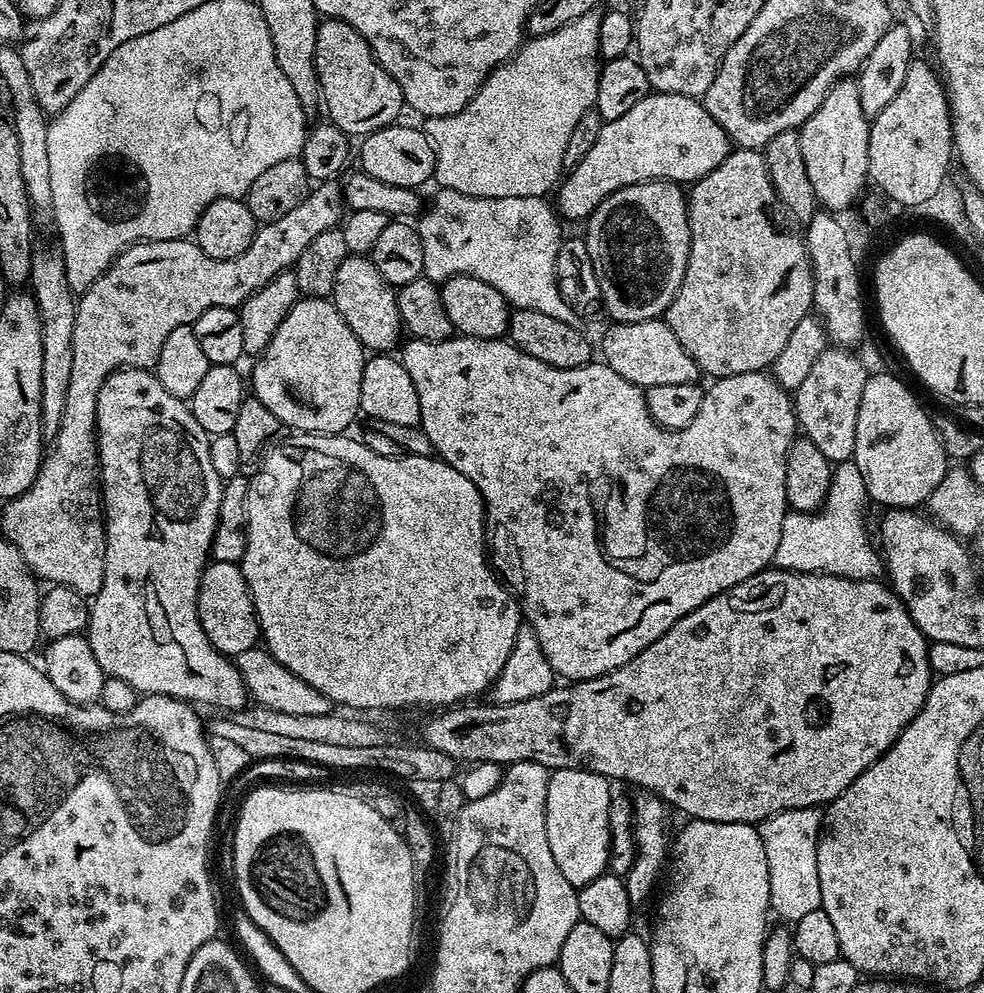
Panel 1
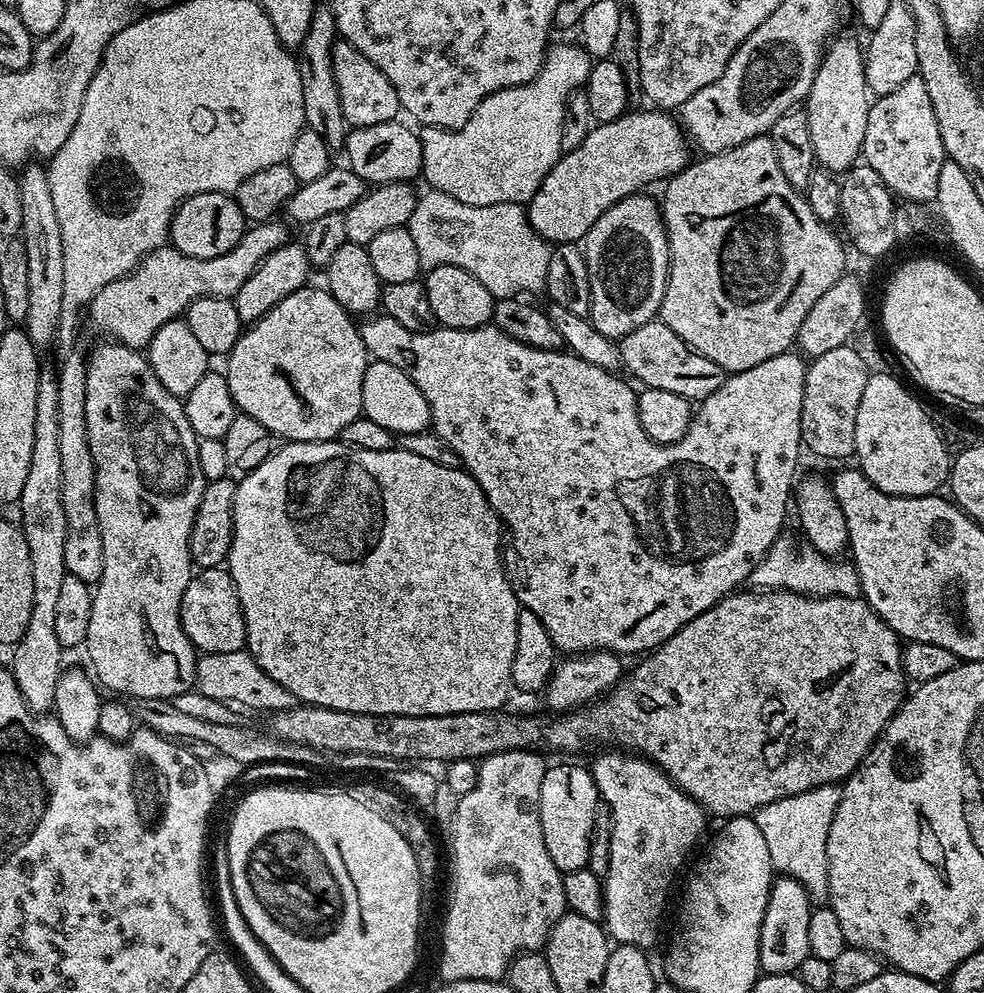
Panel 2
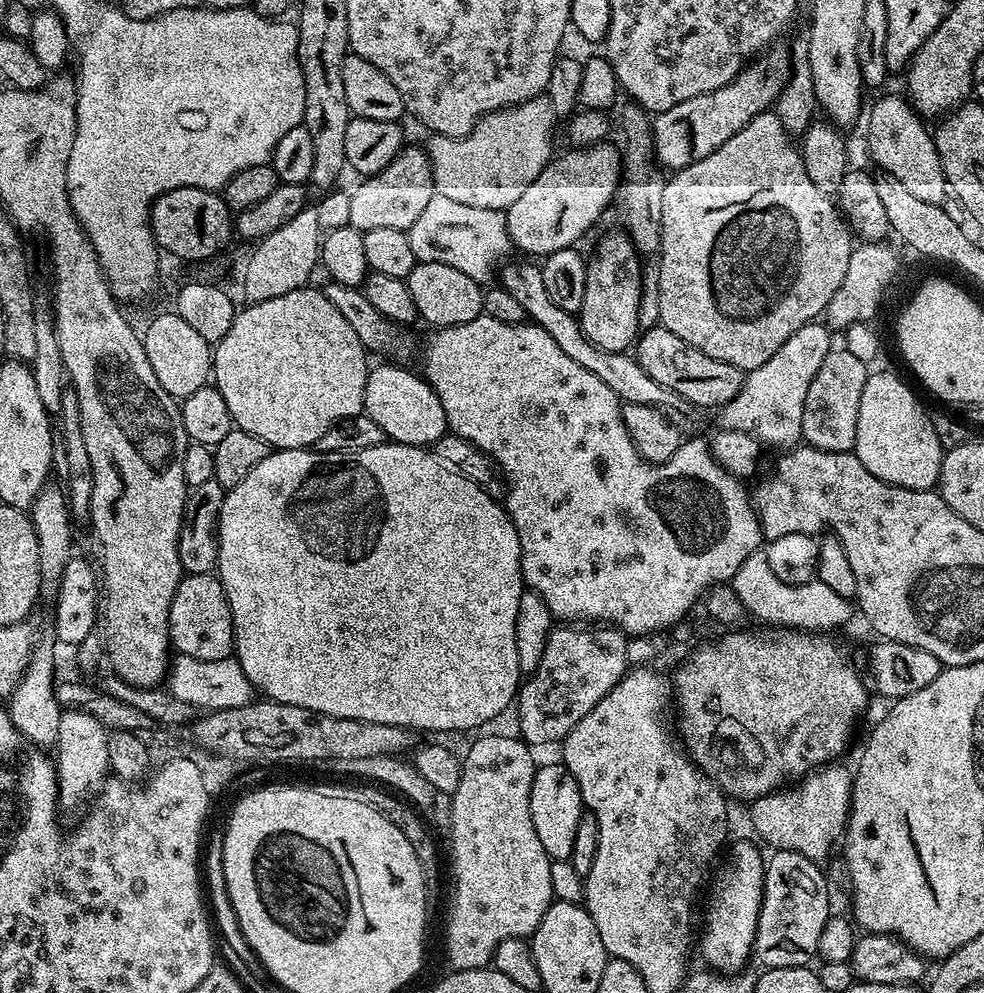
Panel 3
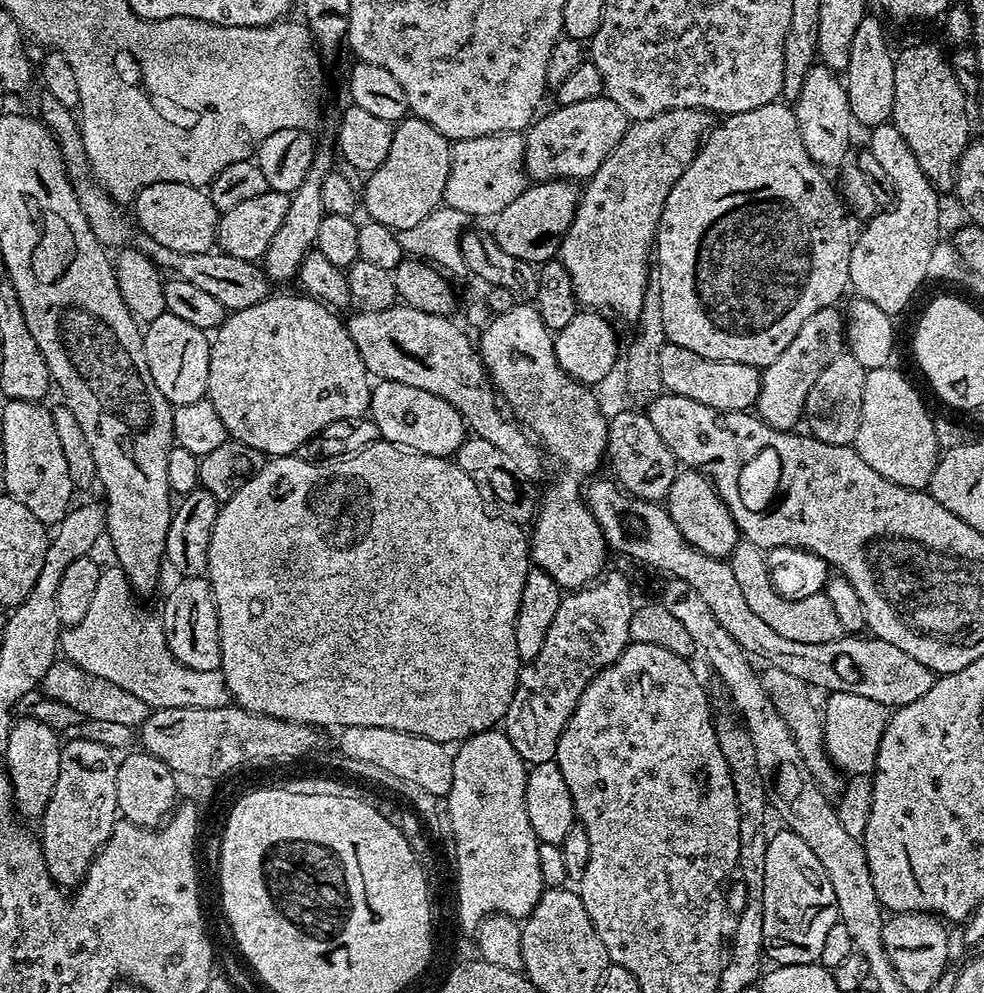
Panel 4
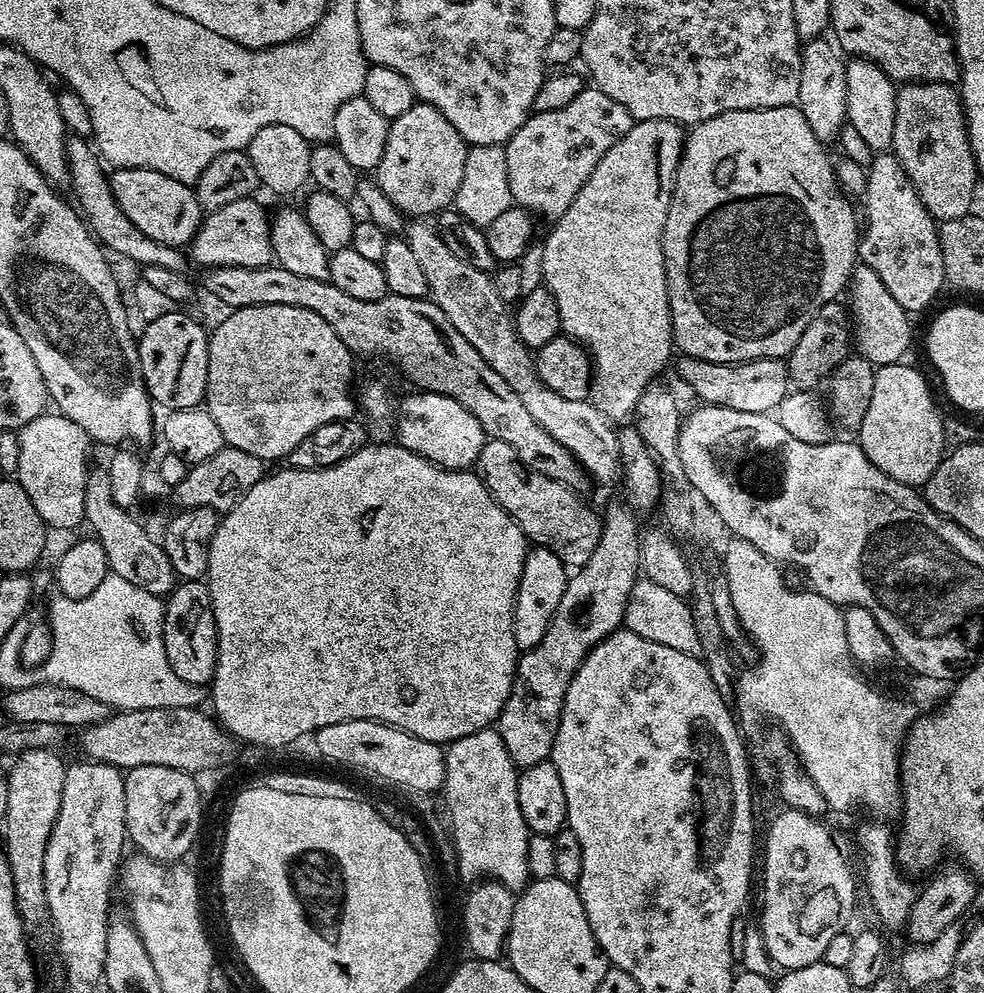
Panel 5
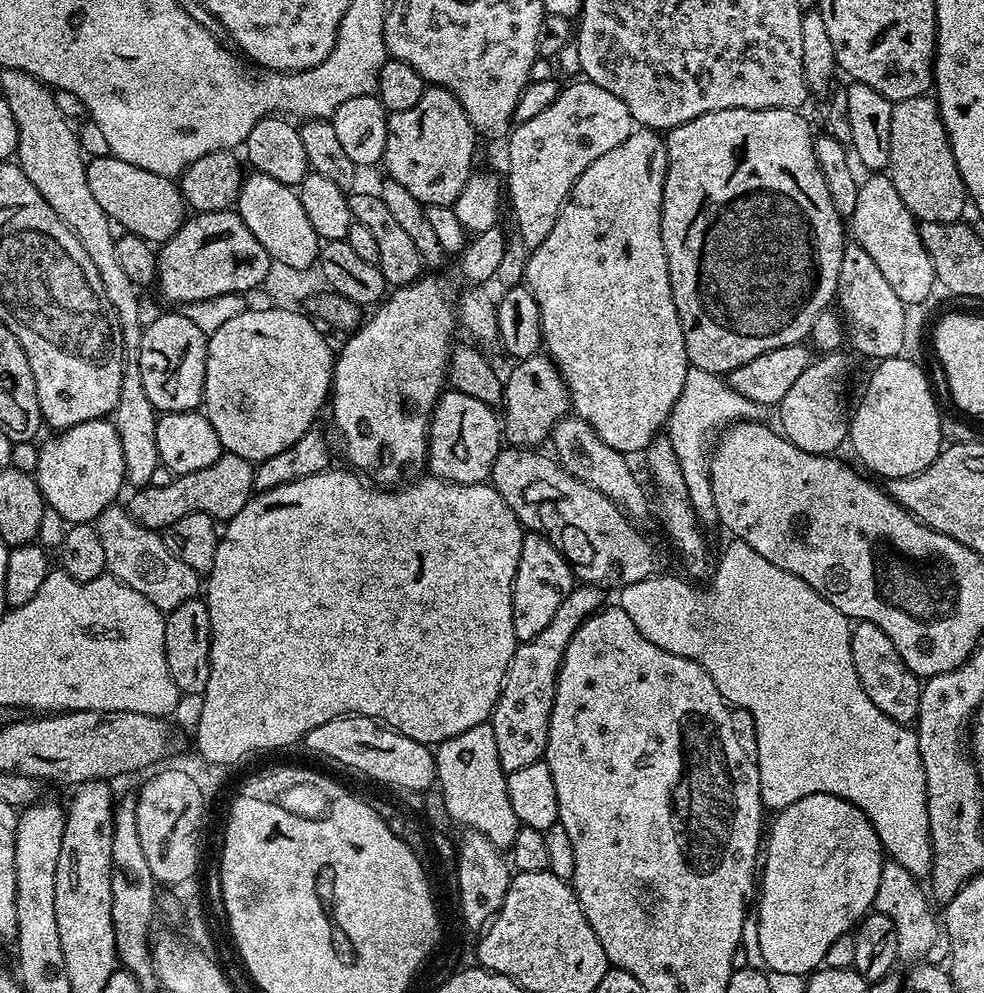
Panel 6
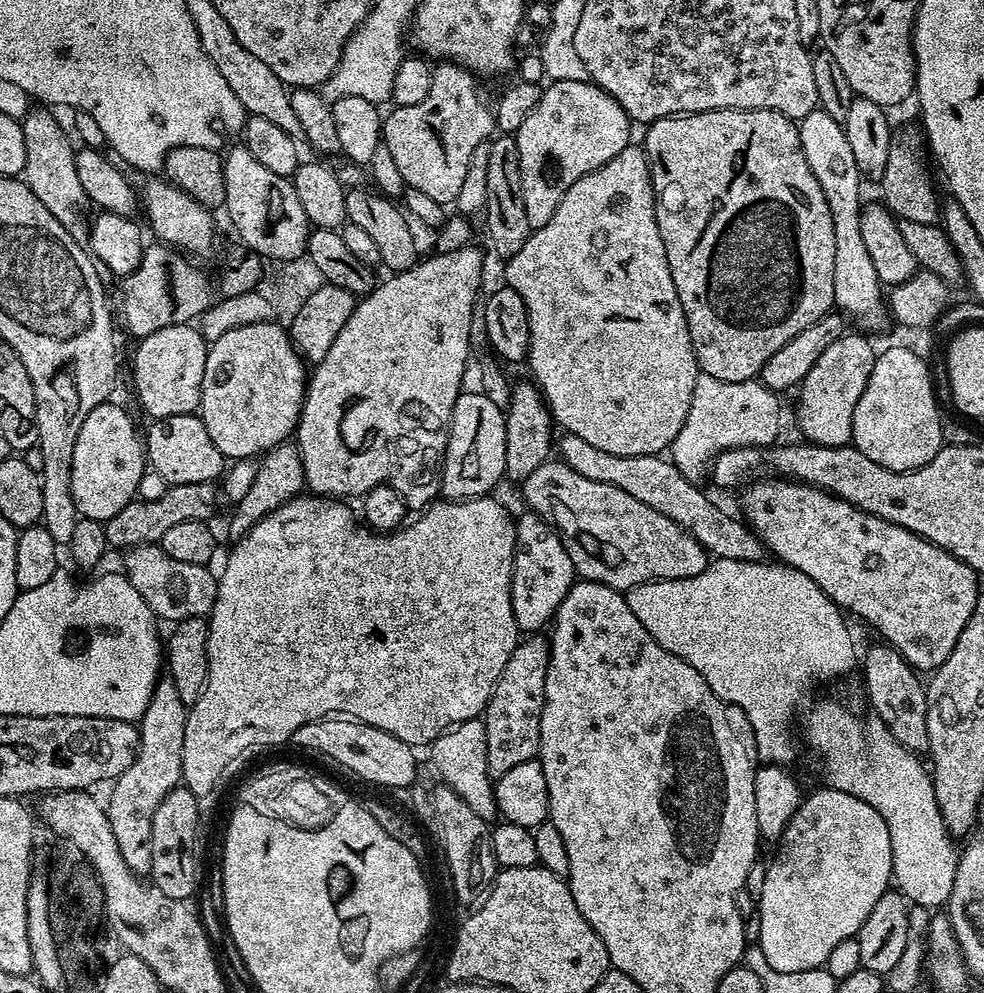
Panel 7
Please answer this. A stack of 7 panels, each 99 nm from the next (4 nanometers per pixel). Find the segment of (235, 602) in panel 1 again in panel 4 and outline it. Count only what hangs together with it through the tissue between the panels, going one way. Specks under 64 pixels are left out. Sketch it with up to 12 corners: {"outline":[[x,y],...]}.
{"outline":[[185,576],[162,611],[170,654],[217,670],[222,646],[212,585]]}

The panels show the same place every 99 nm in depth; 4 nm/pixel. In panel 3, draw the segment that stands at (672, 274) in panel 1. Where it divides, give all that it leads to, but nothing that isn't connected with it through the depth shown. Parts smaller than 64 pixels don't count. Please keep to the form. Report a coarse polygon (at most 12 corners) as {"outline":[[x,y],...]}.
{"outline":[[627,231],[596,244],[578,313],[602,350],[635,345],[642,256]]}

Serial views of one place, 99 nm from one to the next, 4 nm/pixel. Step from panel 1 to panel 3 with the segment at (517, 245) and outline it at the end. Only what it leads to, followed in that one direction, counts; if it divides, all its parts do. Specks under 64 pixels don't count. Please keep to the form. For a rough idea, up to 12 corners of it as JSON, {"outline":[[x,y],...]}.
{"outline":[[432,196],[407,234],[419,263],[481,286],[513,251],[504,212]]}

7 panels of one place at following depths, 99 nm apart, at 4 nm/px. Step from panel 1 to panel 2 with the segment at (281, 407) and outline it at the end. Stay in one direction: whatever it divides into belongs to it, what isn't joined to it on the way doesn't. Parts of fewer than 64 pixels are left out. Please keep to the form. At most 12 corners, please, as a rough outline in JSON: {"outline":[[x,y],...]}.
{"outline":[[327,287],[286,294],[226,357],[243,415],[336,440],[370,357]]}

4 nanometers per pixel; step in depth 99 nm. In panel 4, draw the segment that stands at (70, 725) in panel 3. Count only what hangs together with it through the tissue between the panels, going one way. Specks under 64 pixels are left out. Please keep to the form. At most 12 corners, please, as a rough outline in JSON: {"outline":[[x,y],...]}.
{"outline":[[69,740],[39,821],[65,890],[118,822],[117,757]]}

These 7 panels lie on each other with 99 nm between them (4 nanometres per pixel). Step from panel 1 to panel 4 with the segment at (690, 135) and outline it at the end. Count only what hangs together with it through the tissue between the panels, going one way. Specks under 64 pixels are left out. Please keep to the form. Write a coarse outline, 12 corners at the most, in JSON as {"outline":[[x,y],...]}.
{"outline":[[571,179],[532,182],[490,231],[537,266],[574,222]]}

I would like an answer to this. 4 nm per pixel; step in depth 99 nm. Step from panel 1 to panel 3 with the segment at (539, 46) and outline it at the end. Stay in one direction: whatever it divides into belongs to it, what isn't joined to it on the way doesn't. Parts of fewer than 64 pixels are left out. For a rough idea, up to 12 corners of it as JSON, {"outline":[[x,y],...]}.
{"outline":[[537,98],[429,135],[436,195],[504,212],[553,159]]}

